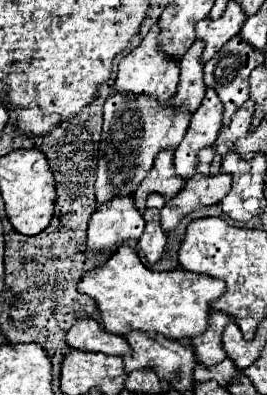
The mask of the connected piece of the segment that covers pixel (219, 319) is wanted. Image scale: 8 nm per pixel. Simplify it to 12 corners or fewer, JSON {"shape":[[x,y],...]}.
{"shape":[[210,312],[208,330],[190,338],[194,356],[204,366],[226,358],[222,330],[232,318]]}

